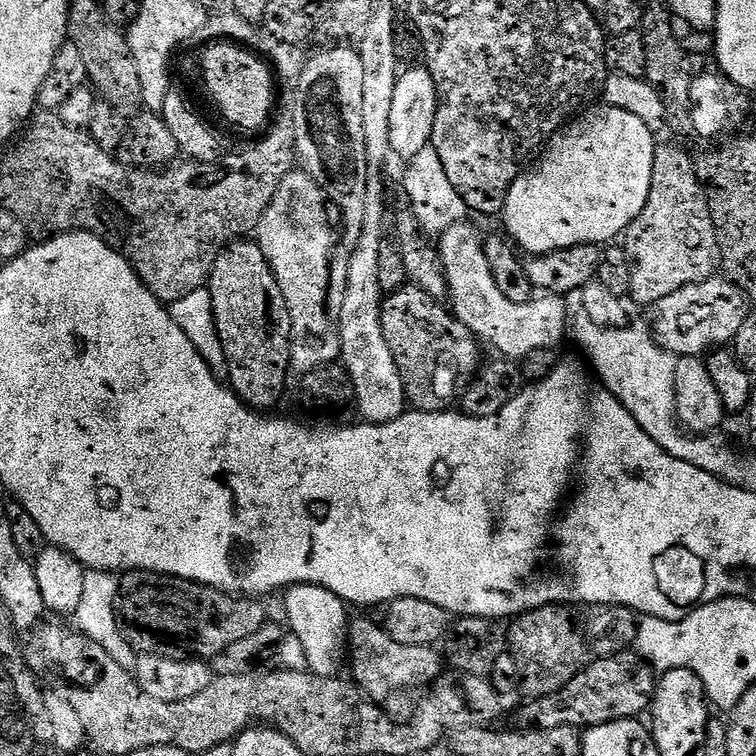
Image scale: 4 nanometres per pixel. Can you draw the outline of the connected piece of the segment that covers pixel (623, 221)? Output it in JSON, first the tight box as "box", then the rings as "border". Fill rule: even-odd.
{"box":[503,106,656,256],"border":[[[607,106],[578,117],[569,128],[561,127],[547,141],[544,157],[542,152],[509,186],[503,231],[517,249],[525,248],[532,256],[579,244],[604,246],[615,236],[623,237],[650,198],[656,139],[638,115]]]}

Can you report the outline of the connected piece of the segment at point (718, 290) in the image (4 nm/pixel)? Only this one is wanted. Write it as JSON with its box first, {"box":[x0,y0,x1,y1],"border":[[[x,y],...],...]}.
{"box":[652,280,744,358],"border":[[[703,280],[702,283],[694,283],[682,290],[674,291],[674,293],[662,298],[654,306],[656,318],[652,332],[654,339],[660,348],[675,352],[680,358],[698,358],[712,349],[727,345],[726,332],[724,330],[737,330],[741,325],[742,316],[744,316],[744,302],[740,298],[740,294],[725,284],[723,280],[717,282],[708,282]]]}

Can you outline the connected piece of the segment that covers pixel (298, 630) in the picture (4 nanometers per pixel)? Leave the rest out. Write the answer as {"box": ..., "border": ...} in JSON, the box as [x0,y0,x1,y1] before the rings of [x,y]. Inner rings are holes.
{"box":[283,584,350,677],"border":[[[313,584],[305,585],[306,598],[283,601],[284,616],[304,651],[304,660],[307,671],[326,677],[328,673],[336,670],[339,663],[340,651],[343,651],[343,640],[350,634],[349,605],[334,595],[330,590]]]}

